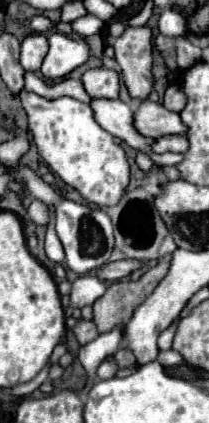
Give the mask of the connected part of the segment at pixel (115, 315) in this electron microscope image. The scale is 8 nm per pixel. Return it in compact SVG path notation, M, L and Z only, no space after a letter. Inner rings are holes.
M163 256L155 266L151 266L139 280L121 280L121 282L113 282L107 292L93 304L93 322L97 324L97 332L107 332L113 330L115 324L125 326L125 322L131 318L133 310L155 290L155 286L165 278L167 270L171 266L171 256Z

